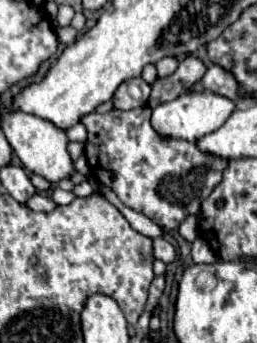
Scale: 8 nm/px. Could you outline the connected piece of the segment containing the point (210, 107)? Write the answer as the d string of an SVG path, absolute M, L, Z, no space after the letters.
M195 90L195 92L185 92L179 98L159 104L153 110L151 116L151 124L153 128L167 138L181 138L181 140L189 140L195 142L195 138L203 138L203 134L211 134L215 132L219 126L223 126L223 122L231 116L231 112L235 110L235 102L229 98L223 98L219 94L207 92L207 90Z

